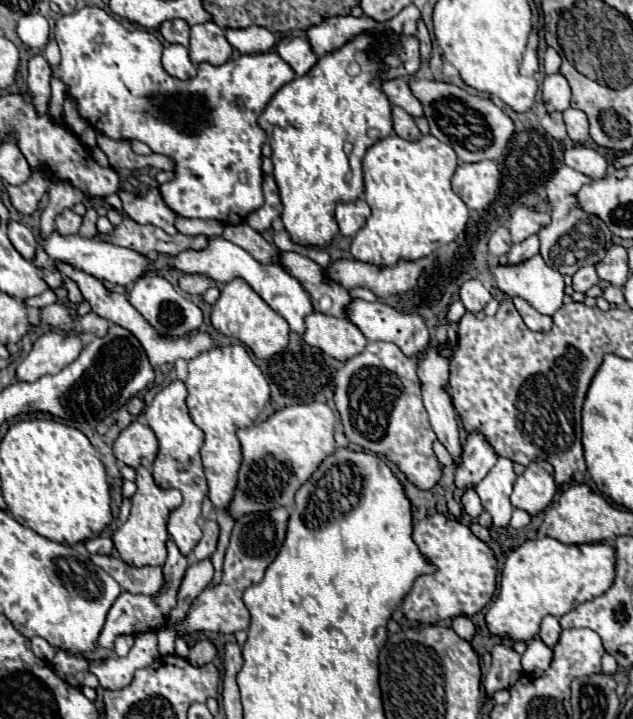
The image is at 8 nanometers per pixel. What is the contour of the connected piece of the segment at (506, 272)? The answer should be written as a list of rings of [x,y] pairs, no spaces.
[[[532,257],[530,261],[524,261],[522,265],[496,265],[492,271],[492,277],[498,283],[498,289],[504,291],[508,297],[522,297],[526,299],[538,313],[542,315],[554,315],[560,307],[562,307],[562,299],[564,299],[564,277],[550,269],[542,257]]]

